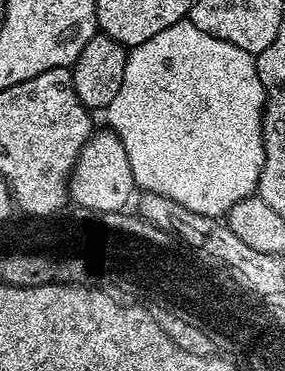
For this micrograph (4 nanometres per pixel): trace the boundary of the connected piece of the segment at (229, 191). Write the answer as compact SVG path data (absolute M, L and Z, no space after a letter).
M182 21L171 25L171 29L163 29L163 33L155 33L151 41L143 41L143 45L128 48L126 68L123 72L123 83L119 93L112 98L109 107L103 111L108 130L116 133L127 149L127 161L131 161L134 184L142 192L161 194L186 206L192 213L212 215L216 217L228 216L229 210L239 201L250 198L257 190L257 182L263 169L263 137L261 136L261 117L265 110L265 86L257 72L257 61L252 54L244 52L238 45L219 37L209 36L202 29L197 29L190 21Z

